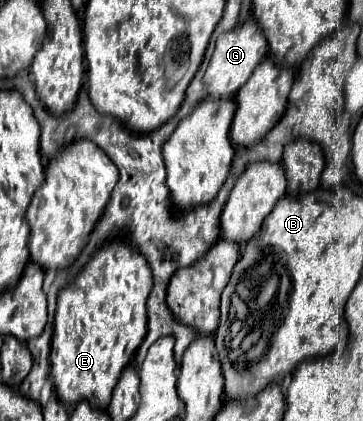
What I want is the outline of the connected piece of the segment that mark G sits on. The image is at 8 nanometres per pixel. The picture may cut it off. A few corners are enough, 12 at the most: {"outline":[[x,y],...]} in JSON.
{"outline":[[255,19],[219,35],[205,87],[235,97],[267,57]]}

